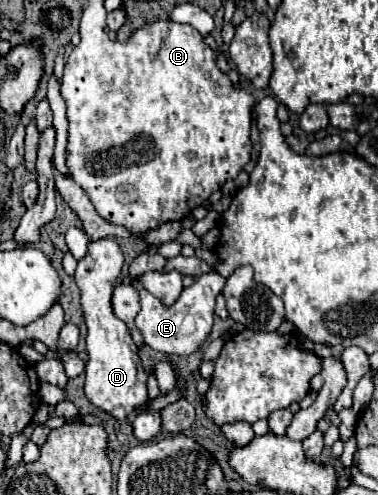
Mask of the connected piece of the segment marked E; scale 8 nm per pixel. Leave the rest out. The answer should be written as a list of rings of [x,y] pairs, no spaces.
[[[215,271],[197,277],[191,287],[183,289],[181,297],[171,307],[165,307],[143,285],[137,285],[137,281],[133,281],[133,287],[139,291],[139,297],[141,297],[141,311],[135,317],[135,325],[141,331],[143,341],[149,347],[153,347],[155,351],[165,353],[165,355],[191,355],[207,339],[207,335],[213,327],[215,299],[219,293],[223,293],[225,279],[221,275],[217,275]]]

